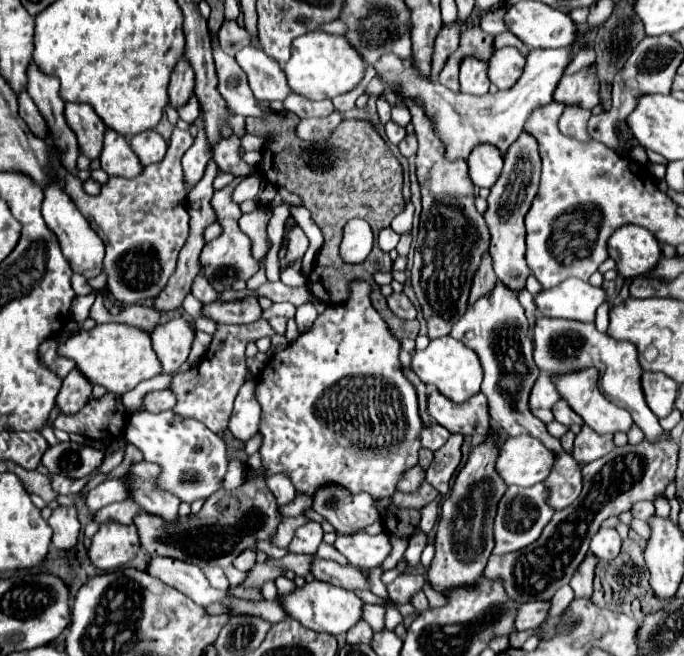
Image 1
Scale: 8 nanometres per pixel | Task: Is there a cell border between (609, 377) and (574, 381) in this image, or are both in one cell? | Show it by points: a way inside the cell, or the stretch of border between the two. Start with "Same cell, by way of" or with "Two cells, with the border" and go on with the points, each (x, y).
Two cells, with the border (553, 378), (570, 371), (596, 368), (599, 370), (599, 388), (601, 388), (601, 392), (614, 405), (626, 409), (632, 416), (633, 423)

